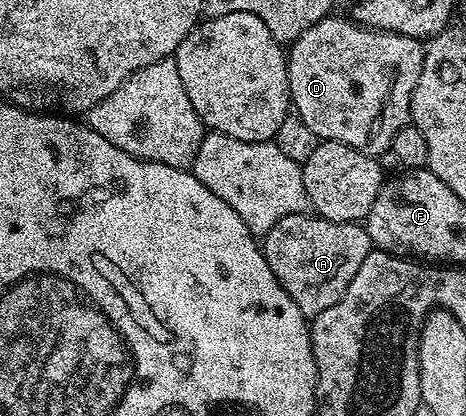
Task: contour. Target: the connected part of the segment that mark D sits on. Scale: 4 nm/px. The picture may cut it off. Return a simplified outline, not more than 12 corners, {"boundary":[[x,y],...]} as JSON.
{"boundary":[[328,16],[286,51],[316,138],[378,156],[425,46]]}

